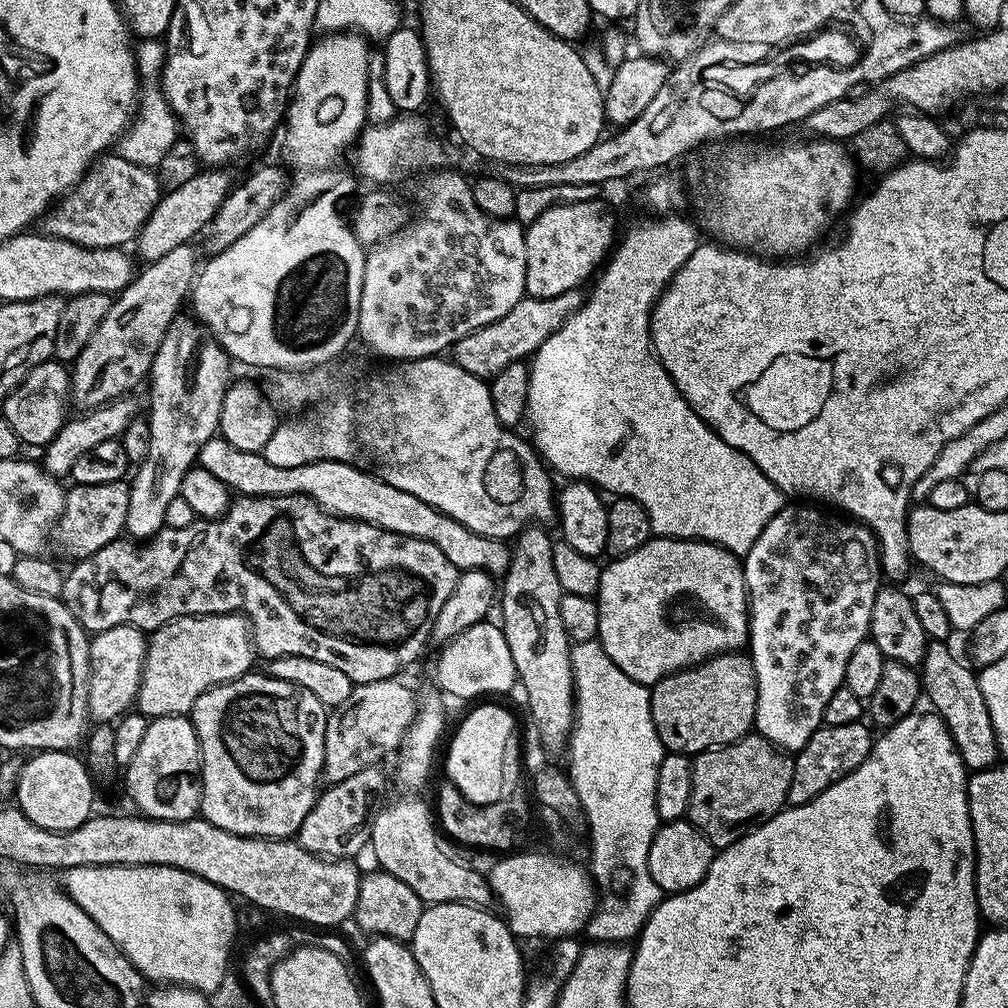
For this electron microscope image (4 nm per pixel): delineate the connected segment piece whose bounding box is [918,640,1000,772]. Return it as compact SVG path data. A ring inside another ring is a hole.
M929 640L922 662L918 666L922 692L926 700L928 696L932 703L931 711L939 716L946 726L965 769L980 772L997 763L1000 747L996 741L994 726L990 722L990 710L986 710L986 698L982 698L981 677L975 676L976 672L967 663L959 664L948 646L942 640Z

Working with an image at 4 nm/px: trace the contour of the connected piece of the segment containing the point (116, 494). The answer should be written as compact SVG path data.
M129 481L106 482L102 486L72 484L64 498L64 509L54 529L54 540L71 558L93 556L102 546L121 539L130 506Z

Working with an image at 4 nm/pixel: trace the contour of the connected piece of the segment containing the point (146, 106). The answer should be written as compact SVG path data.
M141 39L134 48L136 54L136 68L140 78L141 93L138 97L136 114L129 123L127 132L118 141L118 154L126 158L126 162L140 164L144 168L155 169L158 162L174 146L178 138L178 121L167 98L162 91L162 69L166 59L166 44L163 39Z

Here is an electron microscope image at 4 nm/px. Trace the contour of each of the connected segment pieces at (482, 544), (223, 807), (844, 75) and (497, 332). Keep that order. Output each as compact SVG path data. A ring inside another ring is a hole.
M219 434L200 447L198 464L210 474L214 474L218 482L222 482L240 496L311 498L331 516L345 520L361 520L387 532L434 542L434 546L438 546L438 550L442 550L442 554L446 554L446 558L450 558L450 562L458 570L482 570L489 572L493 578L503 577L508 570L510 548L505 541L491 540L474 534L474 530L466 530L466 526L454 522L454 518L422 502L422 498L414 498L414 494L406 494L406 490L390 486L379 476L358 468L355 464L318 460L314 464L302 466L270 466L270 462L266 462L261 453L234 450L234 446L230 446L230 442L226 442Z
M249 674L240 676L236 680L227 680L225 684L220 684L217 688L206 690L194 702L190 719L192 725L196 728L196 737L200 743L201 785L199 815L230 834L254 836L258 840L286 840L295 837L299 833L306 814L310 814L310 810L316 804L316 797L322 784L324 770L324 739L326 738L328 712L324 704L318 702L318 698L314 698L314 694L310 694L310 690L295 688L290 682L282 682L278 678L267 674L256 675Z
M789 61L786 70L778 70L772 78L760 83L743 103L745 105L734 112L738 117L738 136L772 132L790 124L801 123L815 110L820 110L822 106L846 96L844 88L848 80L856 80L856 63L843 69L809 64L800 68L800 62Z
M580 288L570 290L566 294L558 294L558 298L534 298L525 295L524 299L517 302L502 318L474 330L463 336L457 344L450 349L451 359L455 360L462 370L474 374L478 379L488 382L506 366L519 360L527 361L570 318L581 306L584 305L586 296Z

